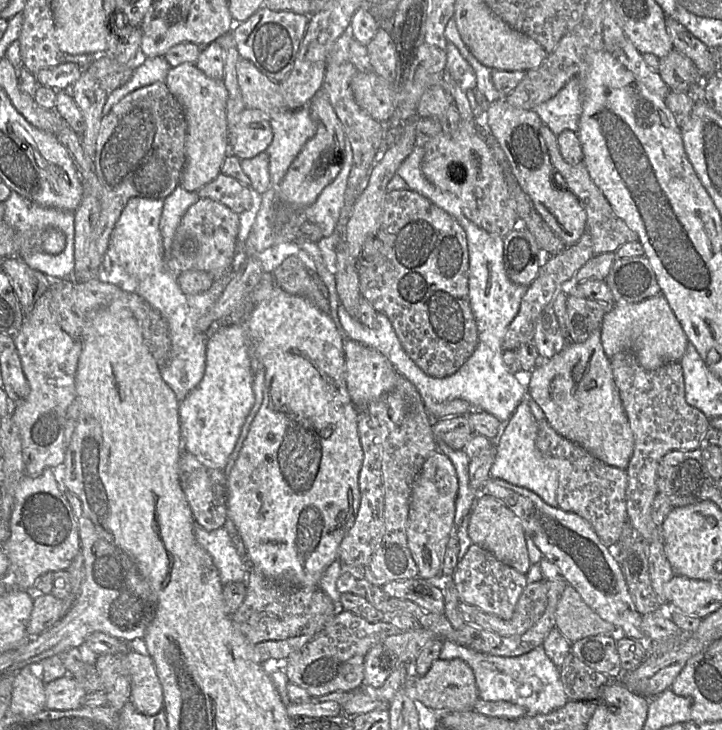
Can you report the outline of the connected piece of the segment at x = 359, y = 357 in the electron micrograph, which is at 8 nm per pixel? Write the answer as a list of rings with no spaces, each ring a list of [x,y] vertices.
[[[352,339],[343,340],[346,387],[354,406],[367,405],[388,392],[400,374],[380,352]]]

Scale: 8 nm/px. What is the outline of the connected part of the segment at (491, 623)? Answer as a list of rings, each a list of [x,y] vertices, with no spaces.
[[[547,581],[528,583],[520,595],[510,619],[502,619],[463,601],[459,610],[467,624],[481,627],[501,636],[521,635],[543,615],[547,605]]]

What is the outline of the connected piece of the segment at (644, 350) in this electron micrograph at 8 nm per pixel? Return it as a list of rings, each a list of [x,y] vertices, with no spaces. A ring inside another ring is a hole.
[[[662,294],[638,303],[612,303],[601,325],[601,343],[608,358],[622,351],[629,351],[634,354],[639,364],[648,370],[680,361],[688,342],[679,321]]]

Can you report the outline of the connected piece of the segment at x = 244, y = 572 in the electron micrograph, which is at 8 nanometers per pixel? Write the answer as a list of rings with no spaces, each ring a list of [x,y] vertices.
[[[195,523],[194,535],[211,556],[223,585],[246,581],[252,565],[248,557],[244,558],[238,554],[225,527],[208,531]]]

